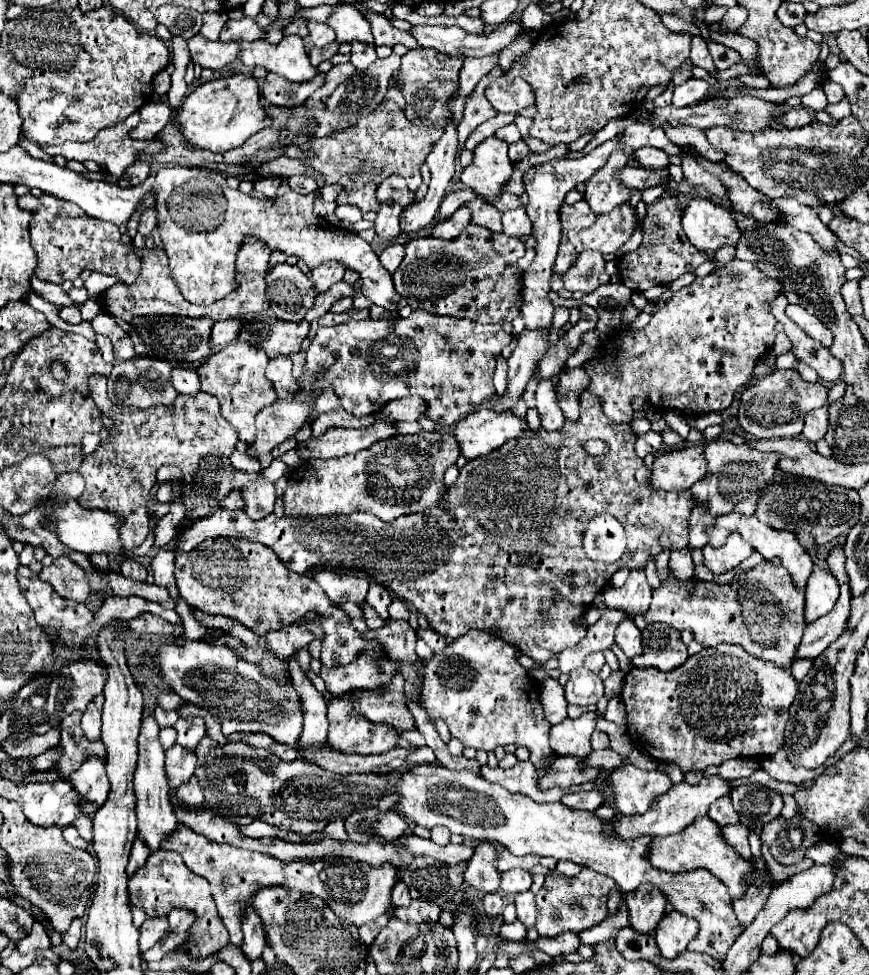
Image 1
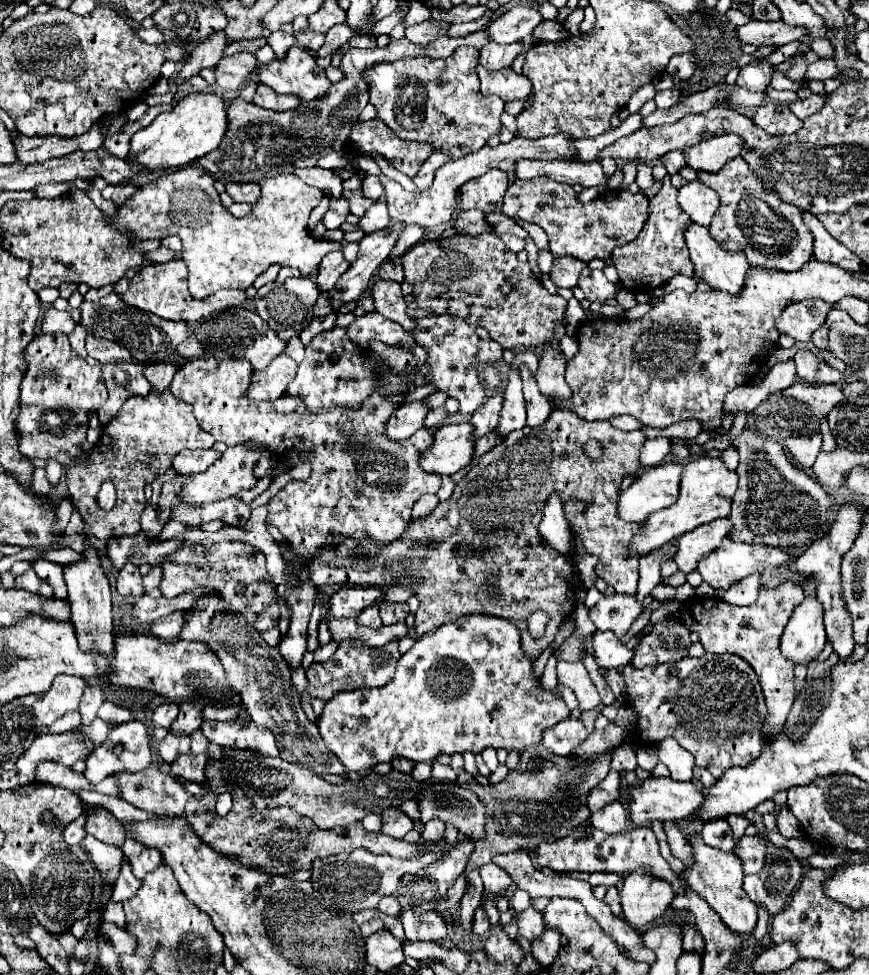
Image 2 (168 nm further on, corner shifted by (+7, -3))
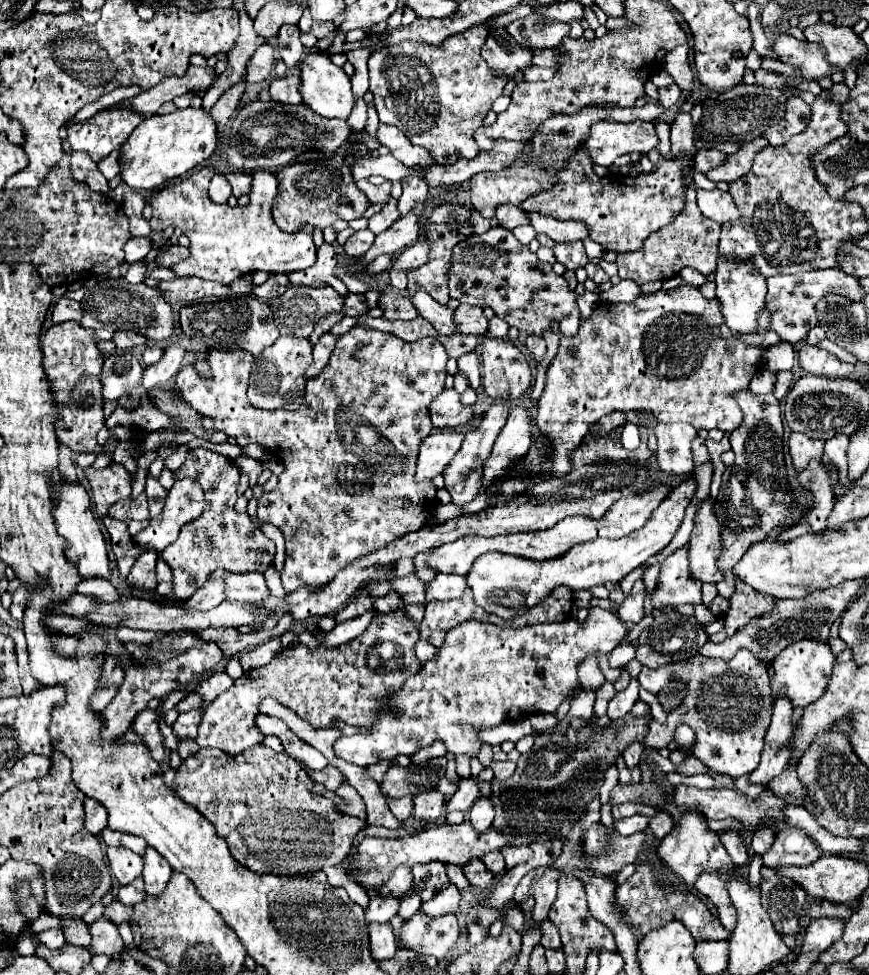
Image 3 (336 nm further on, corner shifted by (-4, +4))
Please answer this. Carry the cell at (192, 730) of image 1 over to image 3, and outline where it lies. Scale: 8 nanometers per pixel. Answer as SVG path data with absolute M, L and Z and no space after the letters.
M223 671L223 673L213 673L209 679L199 681L197 687L195 687L195 691L201 693L203 699L205 699L203 709L207 707L207 703L211 703L213 699L217 699L217 697L219 697L223 691L227 691L231 685L233 685L233 679L231 679L225 671Z

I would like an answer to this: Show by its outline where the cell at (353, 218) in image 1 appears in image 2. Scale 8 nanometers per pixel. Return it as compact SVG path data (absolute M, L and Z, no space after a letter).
M334 200L330 204L330 210L324 214L322 222L326 224L328 230L334 230L334 228L340 228L340 224L346 220L346 216L348 216L348 210L346 208L340 208L340 204Z

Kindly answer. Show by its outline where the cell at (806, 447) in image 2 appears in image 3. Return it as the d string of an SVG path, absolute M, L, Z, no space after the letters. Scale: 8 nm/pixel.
M801 433L789 435L789 453L793 459L793 467L801 471L801 467L807 467L811 459L823 459L823 443L821 439L811 439Z

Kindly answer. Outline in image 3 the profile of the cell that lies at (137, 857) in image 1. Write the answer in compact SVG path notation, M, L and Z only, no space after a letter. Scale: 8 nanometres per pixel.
M141 877L135 879L133 883L121 887L117 893L117 899L121 903L127 903L127 905L137 905L143 897L145 897L145 891L143 891L143 879Z

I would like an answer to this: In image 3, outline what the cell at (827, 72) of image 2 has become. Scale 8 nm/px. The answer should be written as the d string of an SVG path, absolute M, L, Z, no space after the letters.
M779 35L771 49L775 51L777 59L791 65L801 79L819 79L831 71L823 47L817 47L815 43L797 41L791 35Z

